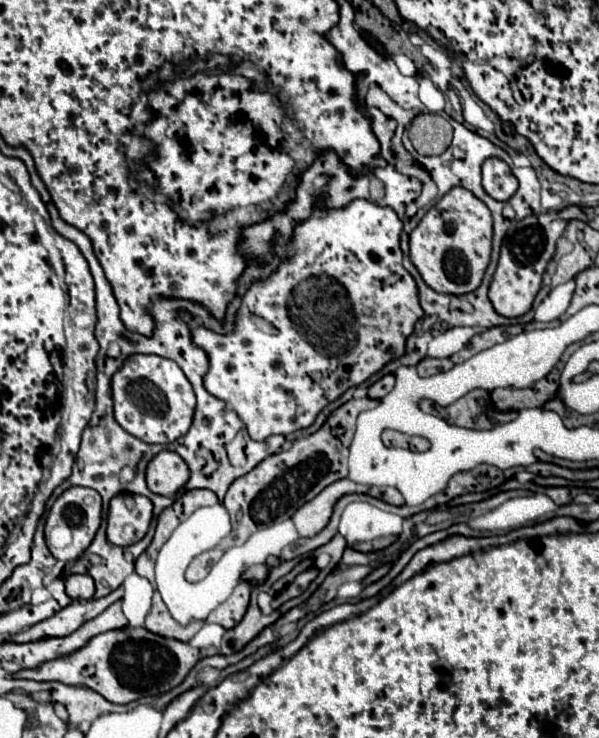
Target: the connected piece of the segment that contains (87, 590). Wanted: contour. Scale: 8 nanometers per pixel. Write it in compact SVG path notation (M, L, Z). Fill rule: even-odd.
M69 575L65 579L65 589L73 601L87 601L95 595L95 583L89 575Z

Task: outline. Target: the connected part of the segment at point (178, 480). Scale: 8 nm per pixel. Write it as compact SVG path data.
M161 451L147 467L147 487L165 497L179 493L189 481L187 463L173 451Z

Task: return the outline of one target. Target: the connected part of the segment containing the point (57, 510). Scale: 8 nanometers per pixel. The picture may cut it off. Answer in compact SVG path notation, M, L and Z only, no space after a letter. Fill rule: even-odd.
M69 487L51 507L45 523L45 541L55 559L75 561L79 559L97 535L101 525L101 495L87 487Z

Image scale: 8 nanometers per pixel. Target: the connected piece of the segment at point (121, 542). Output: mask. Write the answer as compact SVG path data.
M119 493L111 499L107 517L107 539L113 545L127 547L141 541L149 529L153 503L143 495Z

